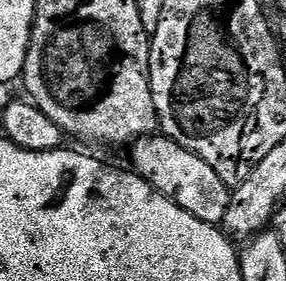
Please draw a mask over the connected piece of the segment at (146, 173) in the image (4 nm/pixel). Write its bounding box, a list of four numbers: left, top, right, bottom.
[132,134,231,225]

